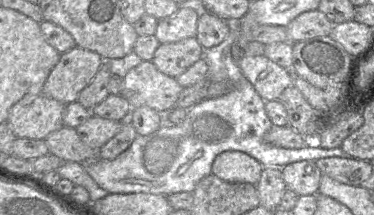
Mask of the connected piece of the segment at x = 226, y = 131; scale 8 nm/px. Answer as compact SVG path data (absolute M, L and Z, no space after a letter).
M228 22L230 32L217 46L206 49L203 58L208 64L208 80L210 82L230 82L232 90L224 96L214 99L204 99L188 110L185 120L179 125L164 123L155 132L141 136L137 135L130 147L116 159L105 161L98 158L91 159L86 163L86 170L94 181L109 193L151 193L170 195L178 192L192 192L199 181L212 173L214 159L222 152L238 150L249 154L256 159L264 168L283 168L303 160L316 161L327 157L353 158L340 147L323 148L315 142L302 148L281 148L264 141L264 135L273 126L266 110L266 102L255 90L254 86L242 73L237 60L232 55L232 48L236 41L236 23Z

